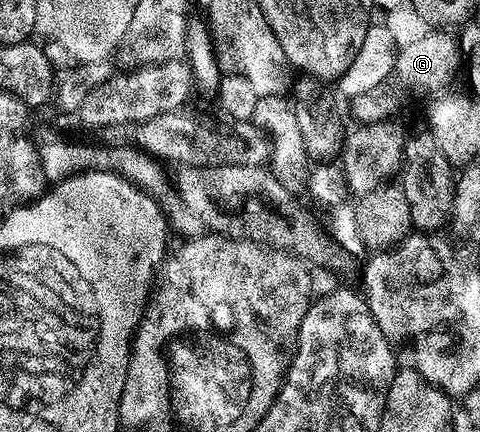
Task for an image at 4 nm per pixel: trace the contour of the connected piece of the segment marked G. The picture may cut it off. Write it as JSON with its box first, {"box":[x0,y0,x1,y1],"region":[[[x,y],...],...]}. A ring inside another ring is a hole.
{"box":[350,28,463,126],"region":[[[428,28],[421,36],[419,30],[409,30],[405,42],[395,47],[395,62],[391,72],[370,92],[350,99],[351,114],[361,126],[386,123],[399,113],[411,99],[426,100],[442,95],[463,66],[463,53],[460,39],[449,30]],[[445,89],[445,90],[444,90]]]}

